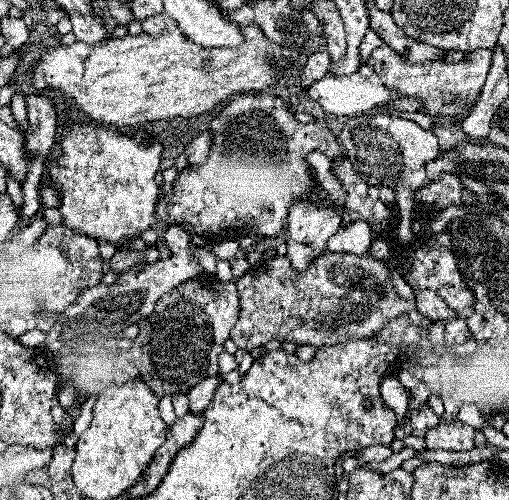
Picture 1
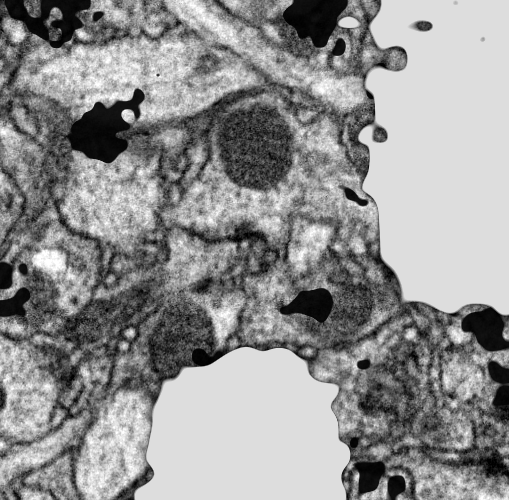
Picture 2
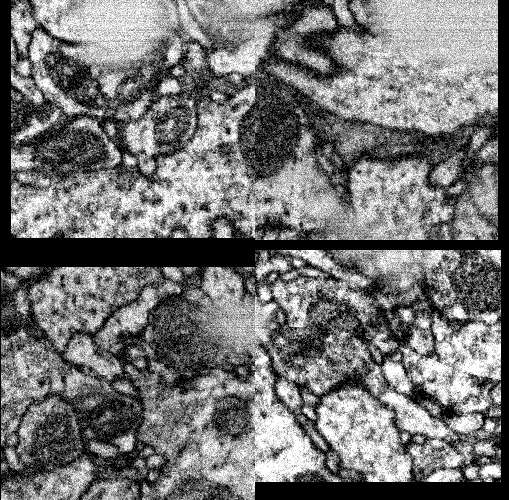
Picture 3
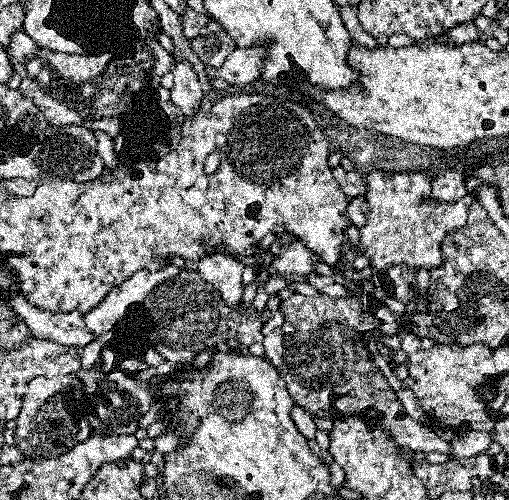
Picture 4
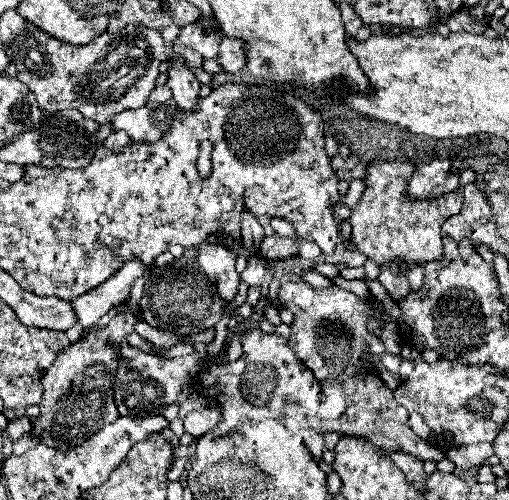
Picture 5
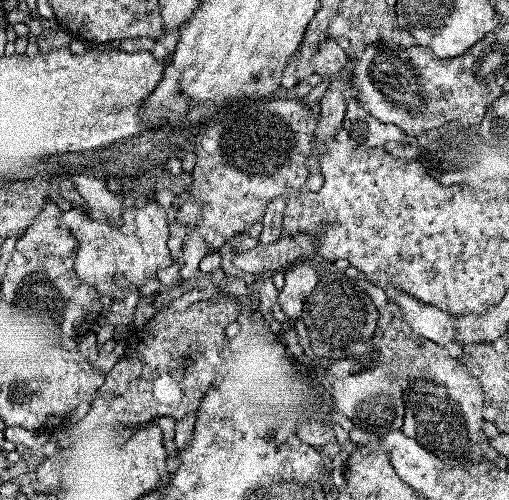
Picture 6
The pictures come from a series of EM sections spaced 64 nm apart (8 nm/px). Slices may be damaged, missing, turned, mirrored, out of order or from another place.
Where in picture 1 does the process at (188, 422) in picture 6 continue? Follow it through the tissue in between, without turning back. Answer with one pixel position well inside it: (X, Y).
(200, 396)

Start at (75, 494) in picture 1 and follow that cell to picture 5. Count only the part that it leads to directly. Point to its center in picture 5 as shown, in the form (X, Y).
(445, 491)

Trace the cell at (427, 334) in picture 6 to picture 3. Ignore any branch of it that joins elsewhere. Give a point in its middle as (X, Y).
(130, 320)

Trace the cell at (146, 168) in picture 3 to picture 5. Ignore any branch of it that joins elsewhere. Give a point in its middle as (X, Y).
(116, 139)

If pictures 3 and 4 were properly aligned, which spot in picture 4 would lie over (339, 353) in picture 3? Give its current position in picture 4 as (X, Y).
(350, 374)

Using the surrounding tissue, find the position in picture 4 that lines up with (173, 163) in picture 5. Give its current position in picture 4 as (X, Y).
(178, 177)

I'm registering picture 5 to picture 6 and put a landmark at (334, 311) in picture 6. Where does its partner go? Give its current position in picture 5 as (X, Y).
(185, 296)

